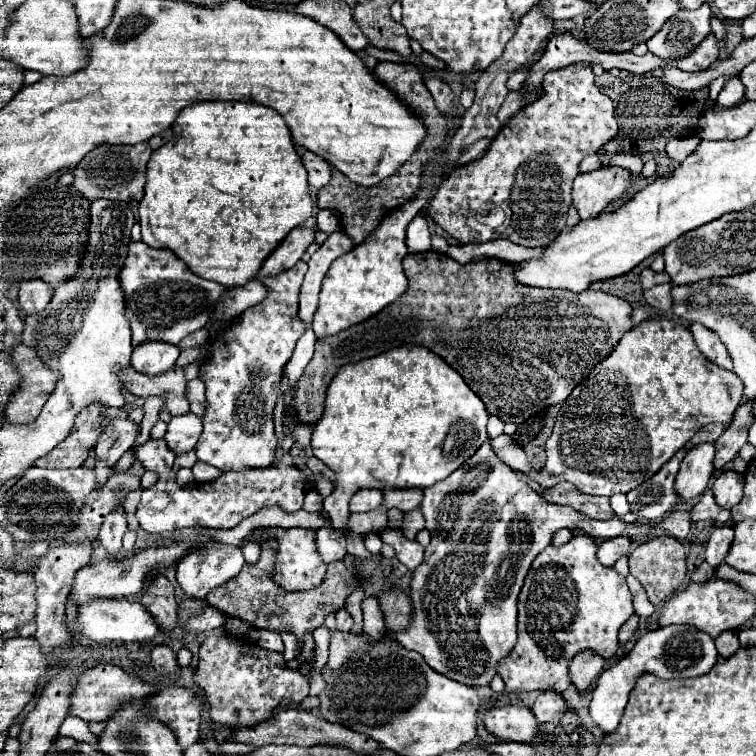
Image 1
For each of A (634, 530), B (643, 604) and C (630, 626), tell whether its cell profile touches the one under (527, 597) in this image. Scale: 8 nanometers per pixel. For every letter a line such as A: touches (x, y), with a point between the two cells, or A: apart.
A: touches (516, 607)
B: touches (631, 595)
C: touches (621, 626)

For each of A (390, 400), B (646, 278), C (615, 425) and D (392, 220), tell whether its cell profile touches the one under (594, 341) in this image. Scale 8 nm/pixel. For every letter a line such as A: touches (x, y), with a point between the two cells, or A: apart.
A: touches (398, 346)
B: apart
C: touches (598, 363)
D: touches (382, 308)

